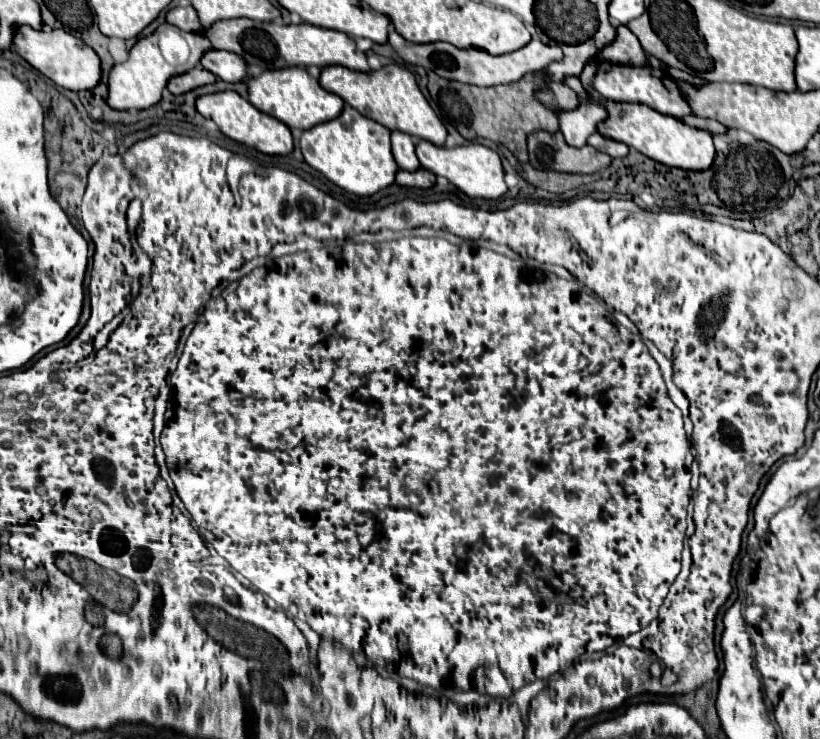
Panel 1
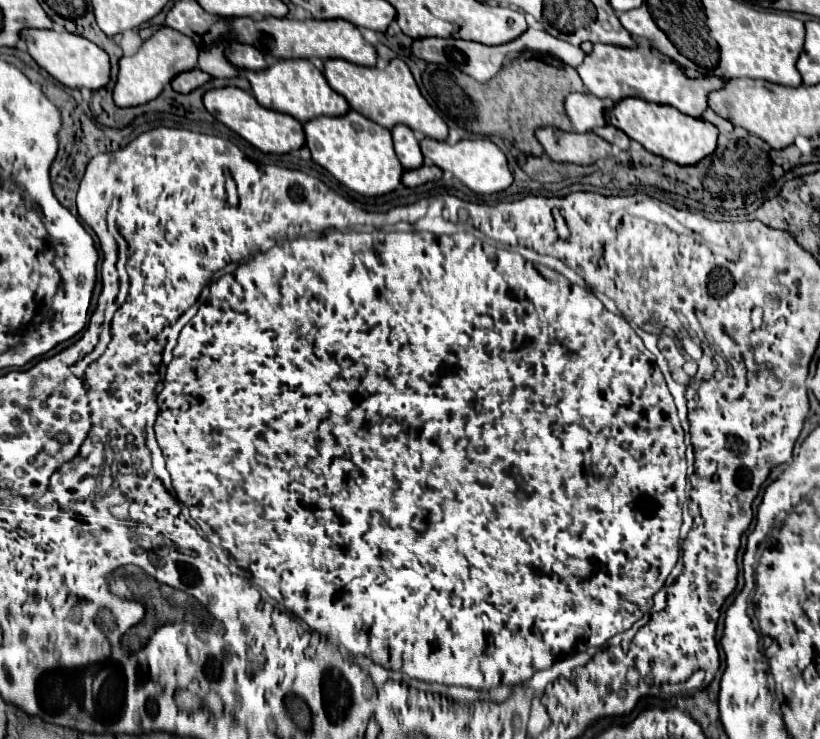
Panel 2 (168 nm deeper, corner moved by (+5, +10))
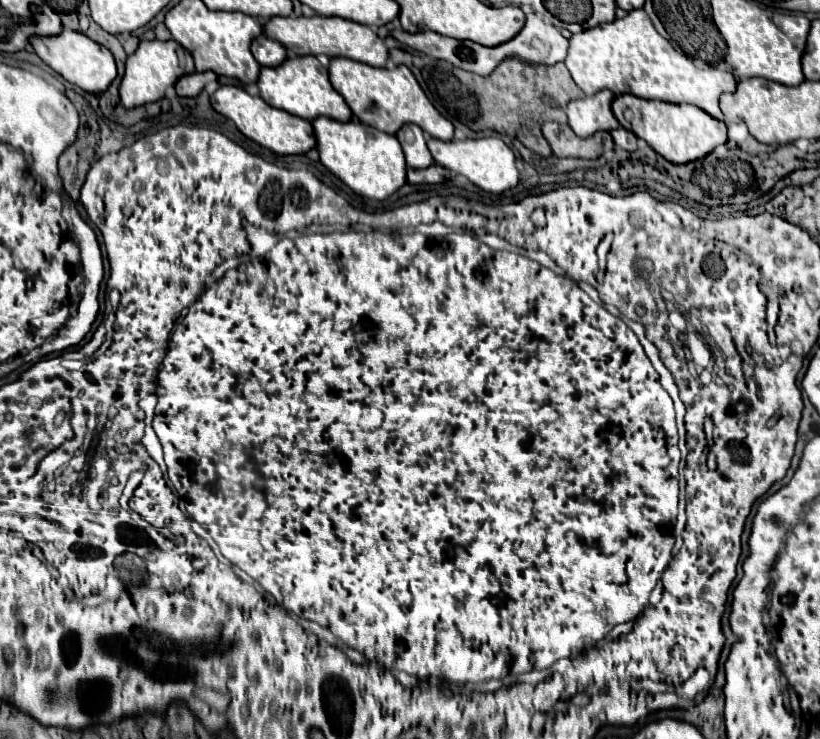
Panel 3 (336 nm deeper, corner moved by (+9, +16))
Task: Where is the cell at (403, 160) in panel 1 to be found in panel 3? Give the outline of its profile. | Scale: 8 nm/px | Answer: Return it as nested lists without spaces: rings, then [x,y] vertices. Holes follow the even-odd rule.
[[[416,124],[402,126],[400,132],[396,134],[396,138],[400,140],[400,144],[404,148],[408,168],[426,168],[434,162],[432,154],[428,152],[428,146],[426,146],[424,132]]]

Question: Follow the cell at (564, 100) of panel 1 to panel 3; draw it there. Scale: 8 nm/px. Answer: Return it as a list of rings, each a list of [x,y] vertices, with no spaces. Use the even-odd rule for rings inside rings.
[[[514,58],[504,60],[490,76],[478,76],[472,72],[466,72],[462,68],[456,68],[450,62],[432,62],[430,68],[426,68],[426,82],[432,90],[432,102],[440,108],[440,112],[450,114],[452,118],[460,120],[468,128],[482,132],[482,130],[496,130],[500,134],[510,134],[518,138],[526,148],[532,152],[548,158],[552,156],[552,150],[542,136],[542,124],[548,120],[566,122],[564,106],[570,100],[584,98],[584,92],[576,86],[572,80],[568,68],[560,62],[554,66],[530,66],[522,64]],[[552,94],[558,100],[558,108],[548,108],[542,104],[540,96]]]

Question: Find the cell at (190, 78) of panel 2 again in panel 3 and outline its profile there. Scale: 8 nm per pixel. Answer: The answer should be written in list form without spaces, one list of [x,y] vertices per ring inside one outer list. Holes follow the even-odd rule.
[[[194,72],[194,74],[182,76],[182,78],[176,82],[174,88],[176,88],[178,96],[194,98],[194,96],[198,96],[198,94],[204,90],[204,86],[206,86],[208,82],[212,82],[212,80],[218,80],[218,74],[214,74],[214,72]]]

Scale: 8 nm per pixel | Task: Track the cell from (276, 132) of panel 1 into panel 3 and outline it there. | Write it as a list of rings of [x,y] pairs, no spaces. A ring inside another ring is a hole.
[[[220,86],[212,94],[212,106],[222,116],[230,118],[246,138],[250,138],[250,140],[258,142],[260,146],[272,150],[274,154],[282,154],[282,156],[306,154],[308,150],[312,150],[316,146],[316,138],[314,138],[310,122],[306,122],[298,116],[292,116],[284,110],[268,106],[260,96],[250,96],[240,86]]]

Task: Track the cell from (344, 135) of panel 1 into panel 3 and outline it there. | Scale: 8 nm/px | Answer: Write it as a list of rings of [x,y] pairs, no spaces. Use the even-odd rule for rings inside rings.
[[[322,116],[316,118],[312,126],[320,162],[356,194],[372,200],[386,200],[404,186],[404,152],[396,136],[370,128],[358,118],[352,118],[350,122],[336,122]]]

